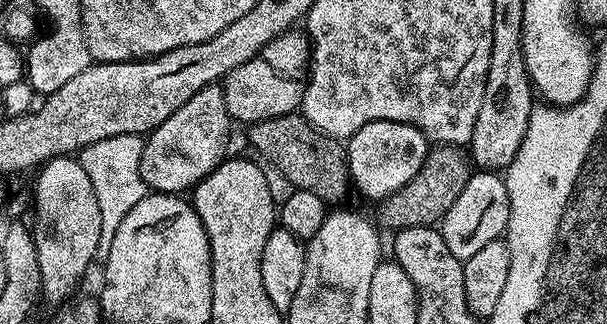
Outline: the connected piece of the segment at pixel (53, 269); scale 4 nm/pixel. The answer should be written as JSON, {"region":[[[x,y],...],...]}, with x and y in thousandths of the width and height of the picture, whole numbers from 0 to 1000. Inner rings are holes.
{"region":[[[99,485],[81,491],[63,519],[64,543],[58,552],[59,627],[84,627],[77,651],[64,664],[64,679],[54,698],[58,728],[58,778],[61,781],[61,818],[71,858],[69,920],[86,923],[97,935],[110,923],[124,898],[130,858],[143,836],[150,796],[160,787],[160,713],[163,660],[155,645],[143,651],[117,651],[110,627],[155,630],[153,559],[147,559],[140,522],[130,506],[129,488]],[[91,627],[104,627],[96,639]]]}

